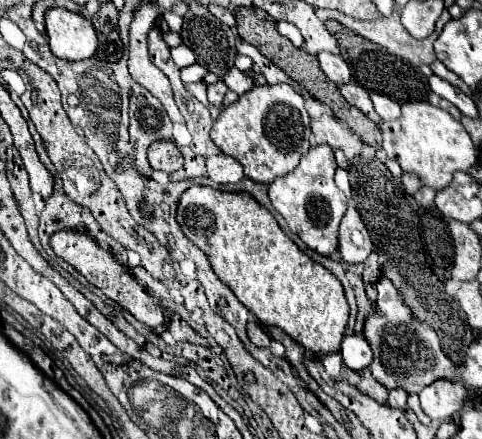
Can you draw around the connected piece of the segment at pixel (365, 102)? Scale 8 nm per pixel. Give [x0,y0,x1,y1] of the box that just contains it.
[339,83,381,123]

